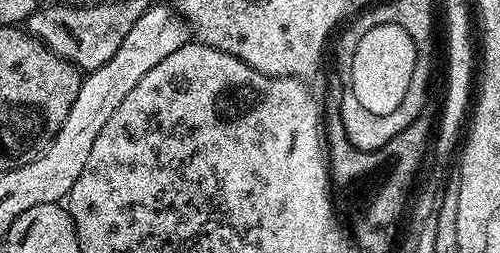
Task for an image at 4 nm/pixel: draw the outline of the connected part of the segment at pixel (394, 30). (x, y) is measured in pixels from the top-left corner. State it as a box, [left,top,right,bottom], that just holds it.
[349,24,418,115]

